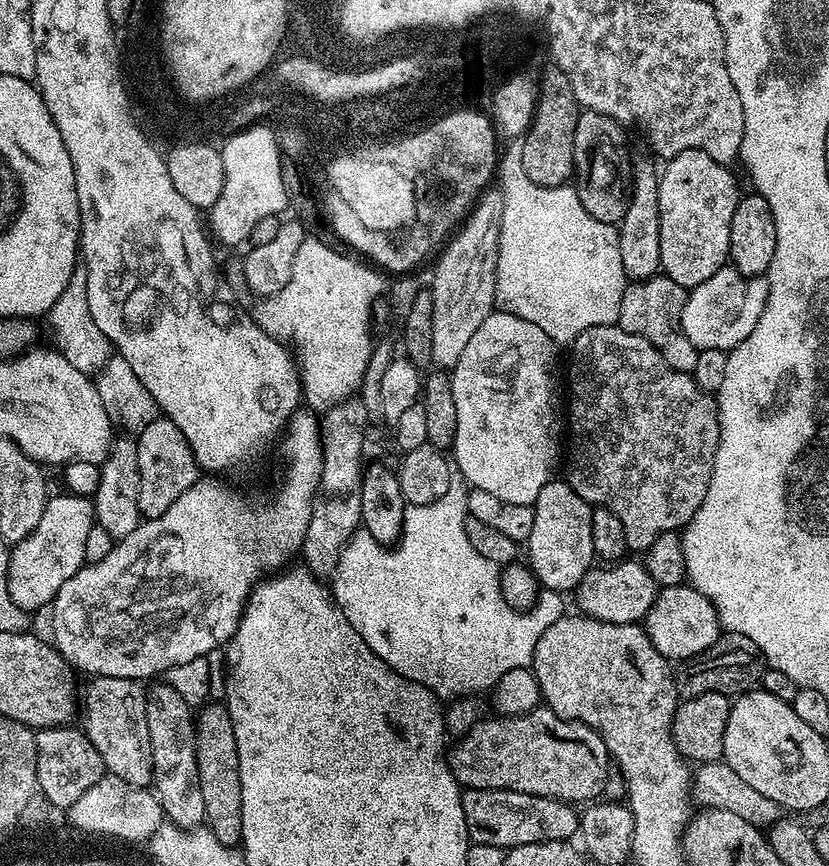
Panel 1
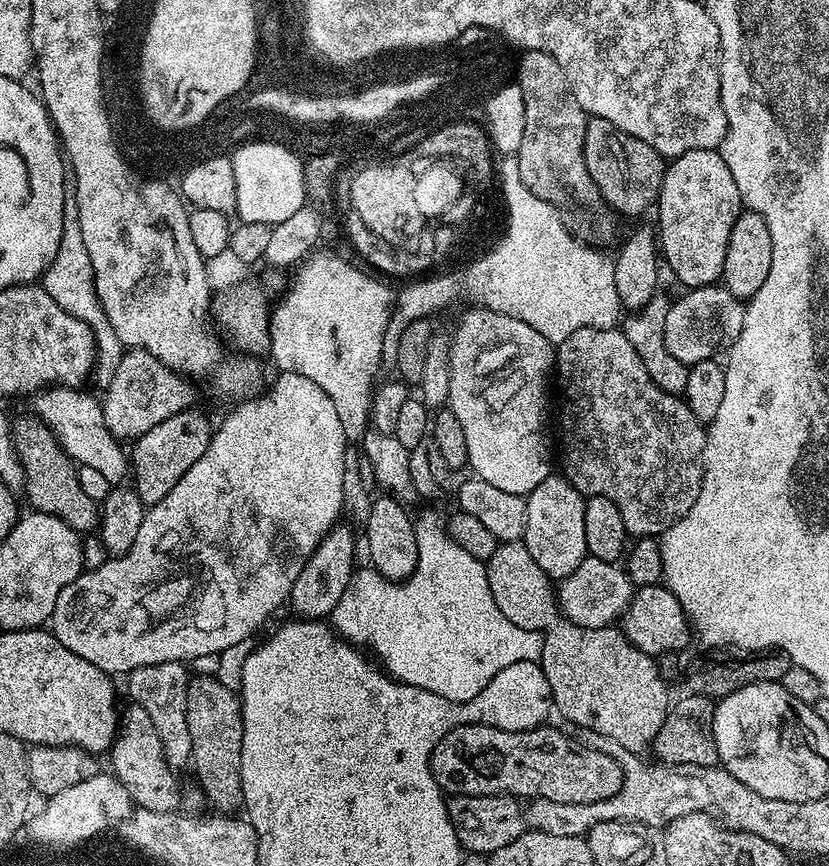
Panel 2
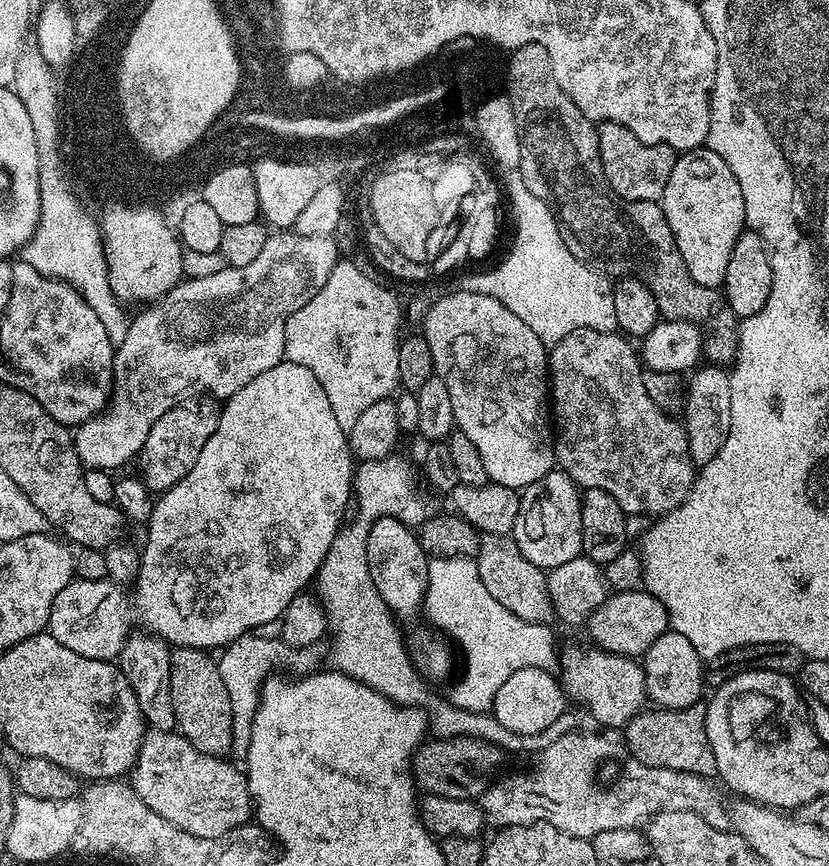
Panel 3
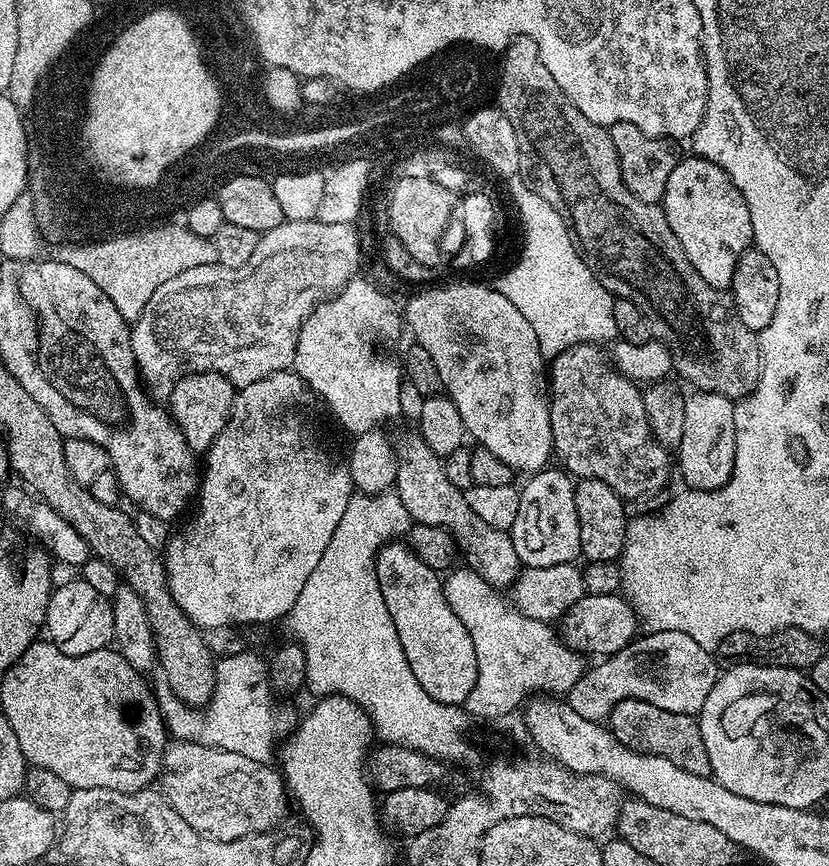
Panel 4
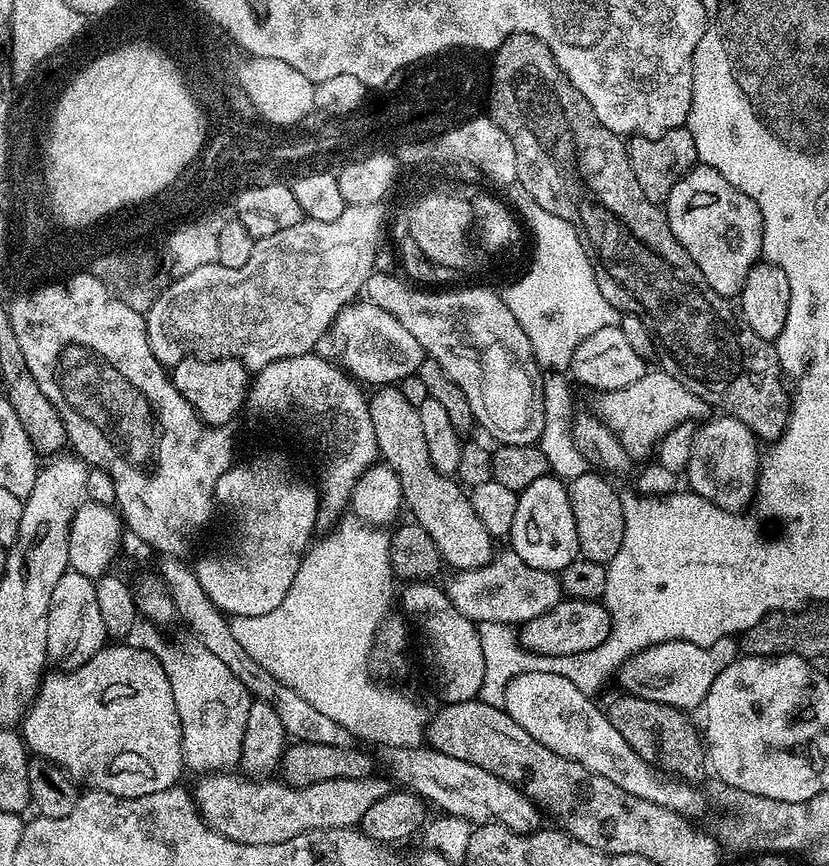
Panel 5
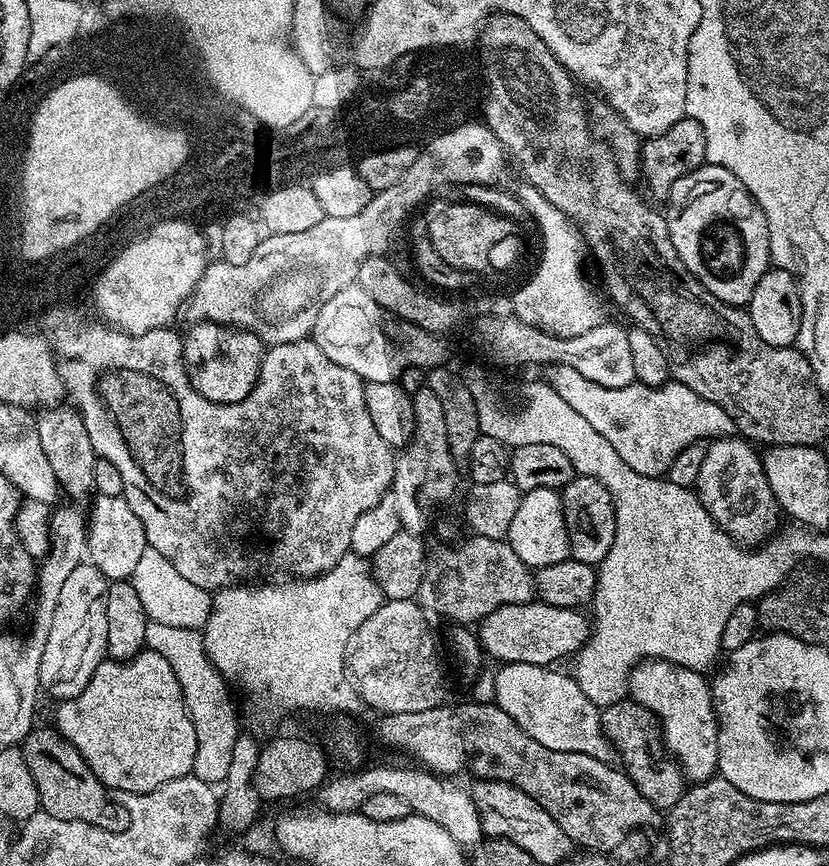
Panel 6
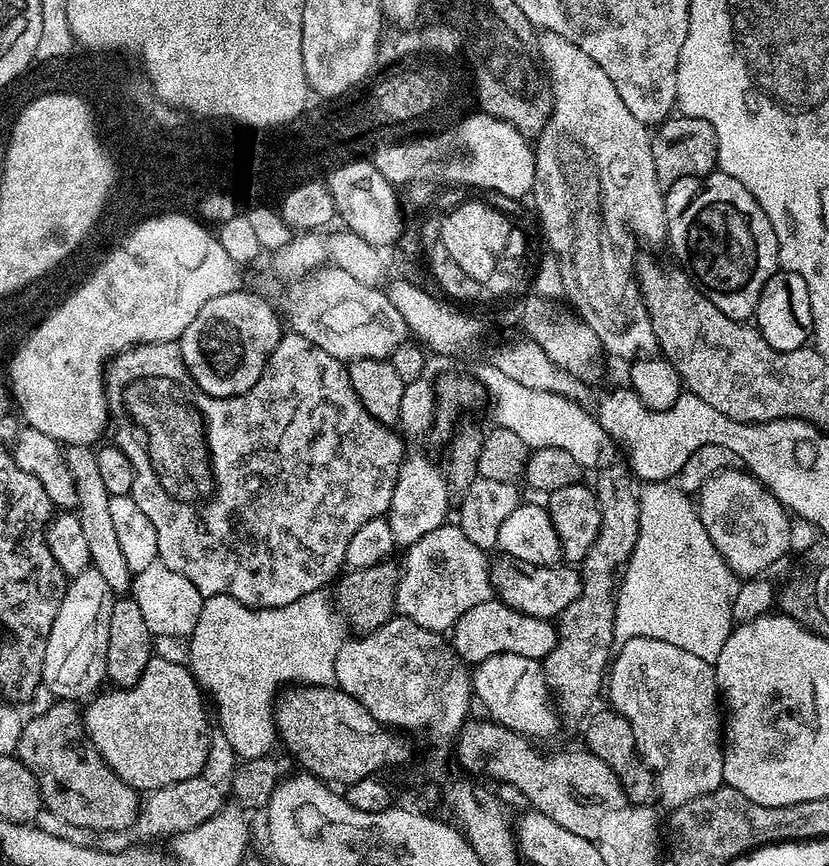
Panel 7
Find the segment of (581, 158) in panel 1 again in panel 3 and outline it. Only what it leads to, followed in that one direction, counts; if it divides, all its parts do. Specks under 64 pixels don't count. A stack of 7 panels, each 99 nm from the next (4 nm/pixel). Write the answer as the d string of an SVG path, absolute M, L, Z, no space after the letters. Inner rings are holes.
M603 121L597 127L600 161L604 177L615 196L625 202L637 200L647 204L659 201L666 190L666 182L670 182L670 170L676 165L677 151L665 144L647 144L626 126L618 122Z

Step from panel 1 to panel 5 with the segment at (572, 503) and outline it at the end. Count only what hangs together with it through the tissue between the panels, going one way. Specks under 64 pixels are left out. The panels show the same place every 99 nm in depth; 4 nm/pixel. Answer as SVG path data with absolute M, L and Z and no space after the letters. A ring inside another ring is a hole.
M551 474L530 482L526 490L518 494L518 511L514 513L514 526L510 533L511 551L538 570L560 573L570 562L580 556L578 530L574 530L574 510L570 510L570 498L563 479Z

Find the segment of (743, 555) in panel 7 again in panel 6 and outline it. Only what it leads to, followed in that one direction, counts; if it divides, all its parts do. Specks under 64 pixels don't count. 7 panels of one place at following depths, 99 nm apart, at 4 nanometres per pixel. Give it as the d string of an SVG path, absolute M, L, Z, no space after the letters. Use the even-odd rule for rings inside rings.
M735 435L712 440L694 485L694 491L710 518L714 518L716 525L731 540L745 546L765 543L777 531L776 523L782 519L782 512L763 470L761 455L754 451L749 441Z

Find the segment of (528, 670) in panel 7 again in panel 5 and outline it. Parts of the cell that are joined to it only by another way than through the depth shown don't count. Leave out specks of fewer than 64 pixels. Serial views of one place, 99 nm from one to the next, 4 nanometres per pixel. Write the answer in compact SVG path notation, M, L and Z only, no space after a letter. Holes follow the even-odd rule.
M518 674L506 686L504 711L530 734L530 738L538 738L542 746L554 750L554 754L562 754L562 758L570 758L574 762L582 762L586 770L594 770L594 774L602 774L602 778L610 778L614 786L622 786L626 794L634 794L634 798L646 798L646 802L654 802L654 806L666 806L666 810L674 810L689 818L697 818L704 812L706 796L700 792L695 783L675 778L665 778L651 764L647 764L634 750L630 750L630 742L614 730L607 711L595 704L589 693L578 690L574 682L562 678L562 674Z

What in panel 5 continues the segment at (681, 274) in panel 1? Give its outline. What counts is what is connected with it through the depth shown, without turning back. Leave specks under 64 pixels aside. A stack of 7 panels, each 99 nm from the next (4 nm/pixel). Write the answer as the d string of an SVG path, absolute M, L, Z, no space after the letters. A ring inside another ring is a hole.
M697 166L689 170L670 190L666 205L670 230L682 242L686 254L694 258L702 278L718 294L739 297L746 282L746 274L761 259L762 214L758 206L742 190L730 186L718 170Z

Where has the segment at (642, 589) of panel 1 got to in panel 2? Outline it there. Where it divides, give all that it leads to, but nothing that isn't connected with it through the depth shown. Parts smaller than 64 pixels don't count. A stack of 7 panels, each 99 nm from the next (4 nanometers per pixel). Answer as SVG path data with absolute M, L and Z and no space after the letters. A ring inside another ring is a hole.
M587 555L574 574L559 581L558 608L563 619L580 628L607 628L621 619L633 593L633 582L619 563L602 562L602 558Z

